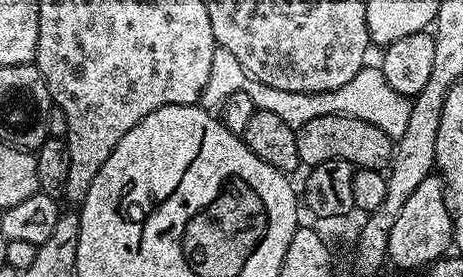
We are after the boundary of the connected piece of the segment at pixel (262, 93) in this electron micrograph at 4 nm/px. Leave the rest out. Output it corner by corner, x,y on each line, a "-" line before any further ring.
215,48
212,59
212,75
202,92
201,108
207,111
217,110
235,91
244,91
252,99
255,109
267,109
272,115
280,115
288,127
296,131
304,123
312,123
312,119
320,119
320,115
344,115
352,119
364,119
364,123
372,123
372,127
380,127
384,135
392,139
404,135
408,124
408,115
412,111
411,98
400,95
384,79
381,68
364,67
344,83
344,87
336,87
332,91
316,91
315,93
301,93
300,91
279,91
277,87
268,87
248,75
236,55
227,49

